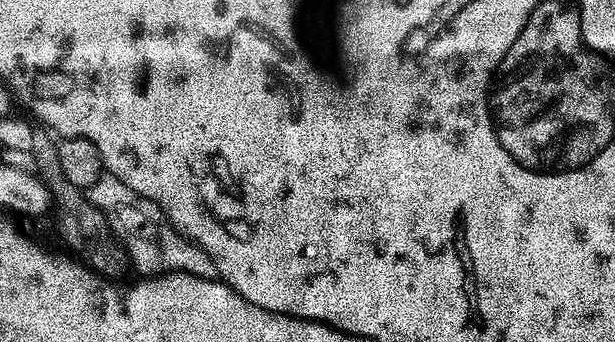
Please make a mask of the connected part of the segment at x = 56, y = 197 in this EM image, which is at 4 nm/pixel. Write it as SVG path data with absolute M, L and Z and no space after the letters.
M44 127L35 128L35 147L32 154L35 159L35 172L49 192L51 213L52 216L57 216L57 233L65 240L64 248L72 256L84 261L89 268L100 273L102 277L124 278L121 276L131 269L129 256L126 255L117 236L111 231L103 211L99 211L99 207L95 207L95 203L89 201L88 192L75 187L75 183L67 179L63 171L63 163L59 159L57 141L51 136L50 130Z

